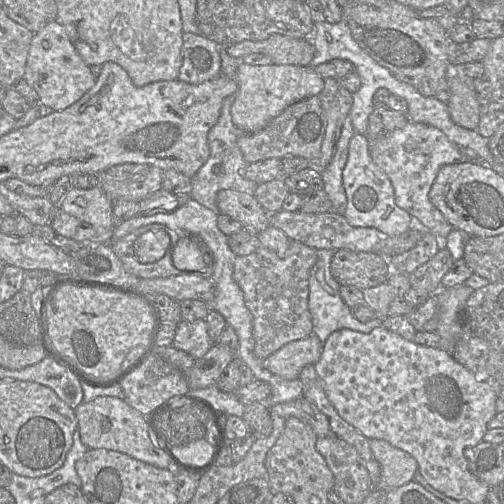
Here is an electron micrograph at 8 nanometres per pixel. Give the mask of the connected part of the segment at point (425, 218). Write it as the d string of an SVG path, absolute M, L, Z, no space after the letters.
M411 121L385 138L371 141L369 153L374 163L390 179L394 188L395 203L412 216L413 222L420 222L425 230L432 230L447 223L429 199L430 189L439 170L448 164L476 161L466 159L464 151L451 142L441 130Z

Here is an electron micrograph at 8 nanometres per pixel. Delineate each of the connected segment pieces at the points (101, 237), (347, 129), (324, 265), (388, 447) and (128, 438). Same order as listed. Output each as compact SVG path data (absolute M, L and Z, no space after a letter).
M56 206L51 227L60 235L85 244L112 243L113 228L94 227Z
M350 113L345 118L335 153L330 163L320 169L320 175L324 183L324 191L331 203L331 211L344 215L347 207L347 198L344 191L342 173L347 163L349 143L355 134Z
M317 249L316 262L309 277L308 309L312 319L312 332L323 344L331 333L340 329L349 329L367 334L382 325L379 318L375 317L368 322L360 322L352 315L351 309L340 297L339 289L341 285L334 279L330 271L333 253L333 250Z
M370 439L369 445L381 468L379 488L375 491L388 492L389 489L398 488L413 481L418 463L410 454L385 440Z
M100 396L89 402L82 402L74 409L74 413L78 421L80 440L89 449L113 450L156 468L174 469L169 455L150 437L146 417L124 400L113 396Z

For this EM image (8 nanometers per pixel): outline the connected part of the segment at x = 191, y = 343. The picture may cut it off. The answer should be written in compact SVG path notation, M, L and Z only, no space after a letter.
M205 319L195 321L180 320L172 346L192 356L195 360L202 358L213 346L208 335Z

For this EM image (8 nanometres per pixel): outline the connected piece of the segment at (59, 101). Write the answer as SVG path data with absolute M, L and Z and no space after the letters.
M52 21L32 38L24 79L34 88L39 97L39 104L49 107L52 111L62 111L77 102L89 89L96 79L88 66L76 51L65 28Z

